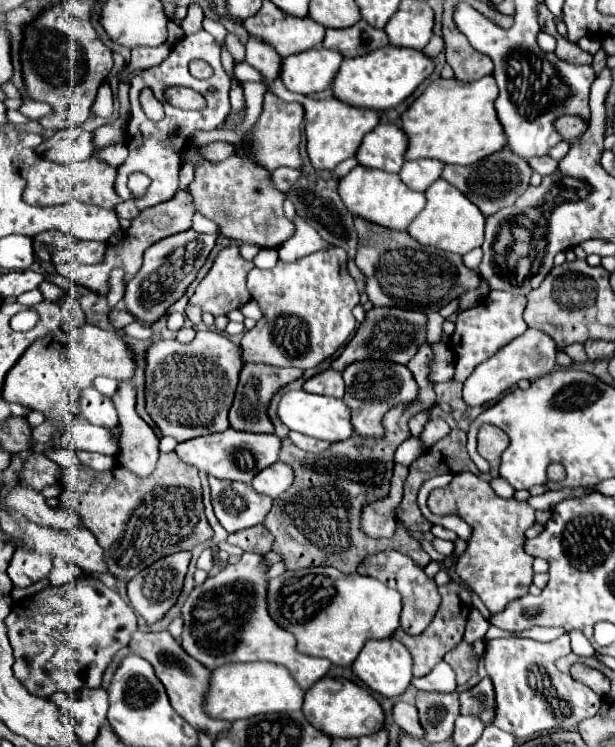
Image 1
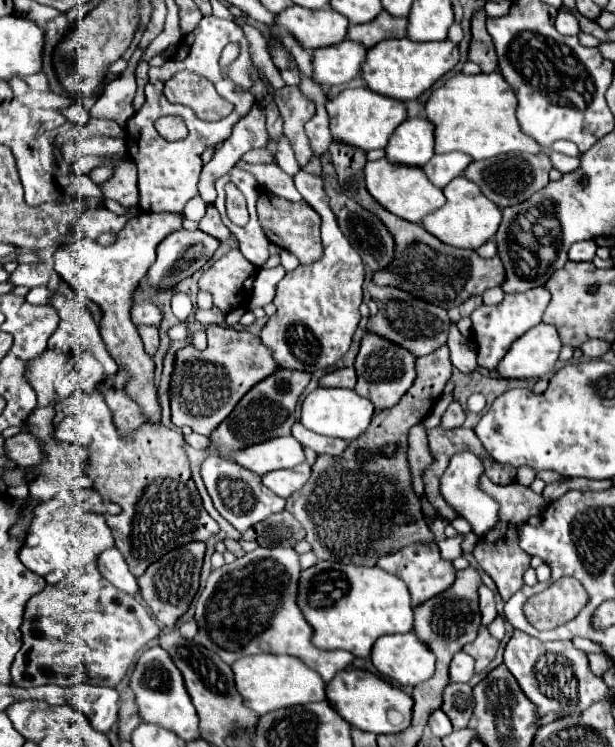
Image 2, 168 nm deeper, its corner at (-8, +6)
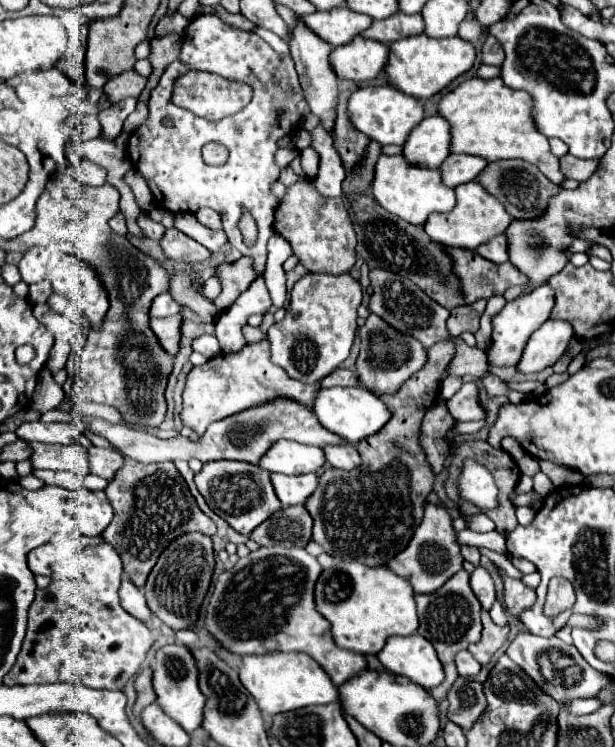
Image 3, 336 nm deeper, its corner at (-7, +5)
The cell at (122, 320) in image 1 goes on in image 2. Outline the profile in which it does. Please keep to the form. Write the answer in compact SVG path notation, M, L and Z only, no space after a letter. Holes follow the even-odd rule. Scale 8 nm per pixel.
M144 301L144 303L134 303L132 305L132 321L134 325L158 325L162 319L162 313L158 309L158 305L154 305L152 301Z

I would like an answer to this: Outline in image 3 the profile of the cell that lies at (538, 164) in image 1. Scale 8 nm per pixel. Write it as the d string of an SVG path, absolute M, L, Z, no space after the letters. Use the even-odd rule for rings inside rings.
M565 154L561 158L561 172L567 178L577 180L577 182L589 180L595 174L597 166L599 166L599 160L579 160L579 158L573 158L571 154Z

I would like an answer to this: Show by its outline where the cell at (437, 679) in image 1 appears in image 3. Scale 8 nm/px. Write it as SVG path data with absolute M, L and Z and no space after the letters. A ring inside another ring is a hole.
M461 650L457 654L457 670L463 678L475 678L481 670L481 664L471 656L469 650Z

